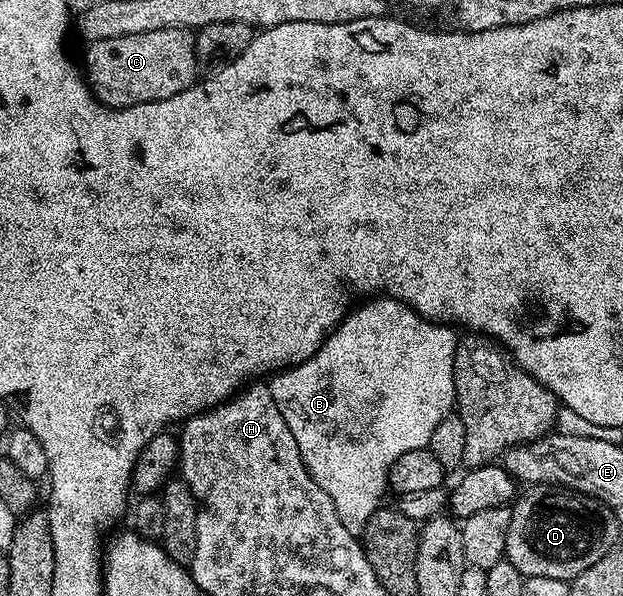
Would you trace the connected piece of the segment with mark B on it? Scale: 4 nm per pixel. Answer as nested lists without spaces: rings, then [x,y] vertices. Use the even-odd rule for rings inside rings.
[[[372,296],[342,319],[314,356],[279,371],[271,379],[274,404],[278,404],[286,428],[290,428],[298,444],[304,467],[318,488],[334,500],[334,512],[338,512],[338,520],[342,520],[346,532],[363,535],[370,516],[381,509],[384,490],[386,494],[389,489],[388,469],[394,460],[402,452],[425,449],[430,432],[438,428],[438,420],[453,409],[456,401],[454,356],[458,341],[455,332],[451,325],[422,317],[399,298]]]

